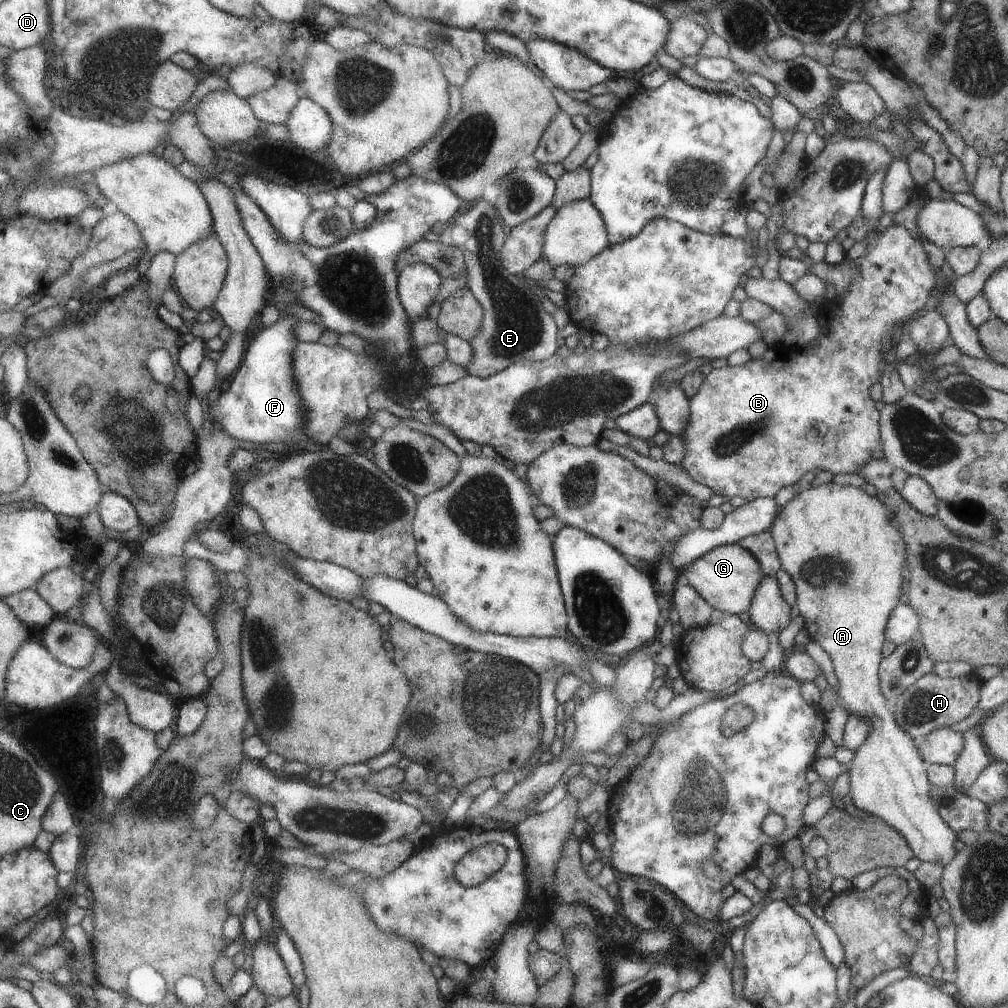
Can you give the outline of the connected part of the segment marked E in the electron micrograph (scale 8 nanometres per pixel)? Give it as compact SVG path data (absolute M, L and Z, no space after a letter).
M485 198L469 205L465 211L455 216L448 227L440 234L439 241L443 244L460 248L466 256L468 278L467 286L471 292L482 302L485 314L482 329L479 334L470 340L474 348L473 358L466 366L467 374L481 378L487 378L506 369L508 366L522 360L542 361L553 356L559 350L559 328L555 322L555 316L549 314L543 308L543 302L537 298L530 282L524 280L520 275L511 274L506 270L502 262L501 250L507 240L508 234L503 230L503 219L496 209L496 202L489 202Z

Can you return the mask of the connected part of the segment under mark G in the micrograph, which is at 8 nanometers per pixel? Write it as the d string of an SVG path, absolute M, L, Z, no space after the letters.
M737 543L717 545L679 569L677 585L689 583L712 608L727 615L748 612L755 591L765 578L759 563Z

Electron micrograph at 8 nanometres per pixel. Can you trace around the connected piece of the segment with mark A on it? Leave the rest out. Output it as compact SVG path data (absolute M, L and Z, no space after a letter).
M827 482L817 486L809 486L809 488L797 491L791 499L789 499L782 507L778 509L775 516L772 518L771 524L768 526L768 533L772 536L775 552L780 560L780 568L783 569L789 576L794 584L795 600L794 604L797 606L799 615L803 616L806 622L803 623L805 628L805 636L807 640L817 642L823 649L823 652L829 656L831 660L831 670L837 678L837 696L840 705L847 710L847 714L855 715L862 718L866 723L869 723L870 730L865 740L856 748L853 758L848 764L848 791L847 794L851 798L854 806L866 812L867 815L875 815L883 822L886 822L892 829L895 829L909 845L913 857L918 858L920 861L941 863L942 866L947 864L953 855L957 852L955 850L956 836L955 833L941 820L937 814L936 808L932 804L932 800L928 797L928 780L926 779L925 769L927 763L919 756L919 750L915 748L912 738L896 725L895 719L892 715L891 708L885 704L887 698L881 694L877 669L881 658L881 644L884 640L884 628L889 618L891 611L899 603L899 596L901 596L901 583L904 581L901 572L904 570L903 566L906 564L906 550L905 543L903 542L902 534L898 526L892 521L890 510L885 506L882 500L879 500L876 495L870 496L866 494L860 487L852 485L836 485L835 483Z

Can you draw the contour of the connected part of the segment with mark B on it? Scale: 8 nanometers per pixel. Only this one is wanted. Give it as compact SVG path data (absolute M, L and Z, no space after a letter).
M891 223L883 229L876 229L877 225L870 226L864 238L866 239L866 249L863 256L852 260L854 265L854 277L851 284L837 294L828 302L818 304L815 310L816 321L819 332L809 344L804 347L783 347L780 343L773 343L767 347L760 358L751 357L742 365L726 365L720 368L711 369L704 375L702 383L697 392L689 399L689 418L686 430L681 434L684 454L680 464L681 468L687 472L687 476L693 480L707 486L714 494L721 496L740 496L745 500L752 501L757 497L774 498L775 493L783 486L793 485L803 474L825 470L831 474L857 473L867 461L883 459L883 451L878 431L879 411L875 409L875 402L869 397L869 388L874 382L879 382L880 364L887 361L889 356L881 349L880 340L883 337L895 339L899 332L898 323L909 320L911 316L921 313L921 307L936 284L936 272L928 263L928 254L924 252L922 244L912 237L908 230L897 223Z

